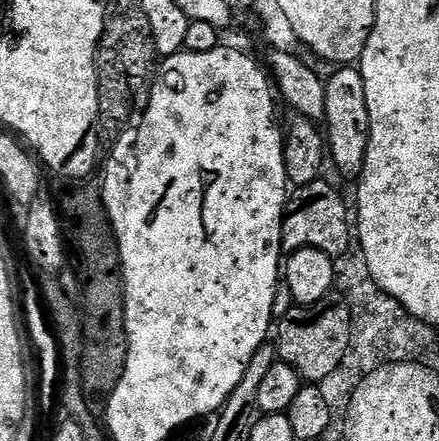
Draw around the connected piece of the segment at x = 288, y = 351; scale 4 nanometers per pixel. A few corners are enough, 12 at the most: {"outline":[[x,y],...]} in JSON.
{"outline":[[348,300],[293,306],[275,329],[301,381],[338,370],[352,341]]}

